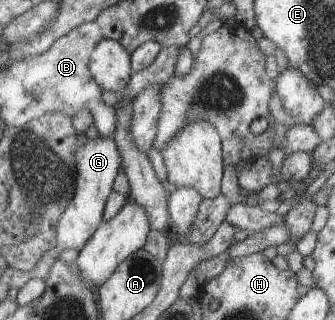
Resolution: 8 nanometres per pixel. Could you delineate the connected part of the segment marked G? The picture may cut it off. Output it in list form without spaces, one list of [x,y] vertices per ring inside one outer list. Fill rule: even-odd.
[[[98,136],[87,139],[75,152],[77,177],[75,193],[70,204],[62,213],[57,226],[57,247],[62,250],[82,250],[92,238],[94,231],[103,223],[103,212],[117,174],[121,171],[121,156],[114,139]]]

